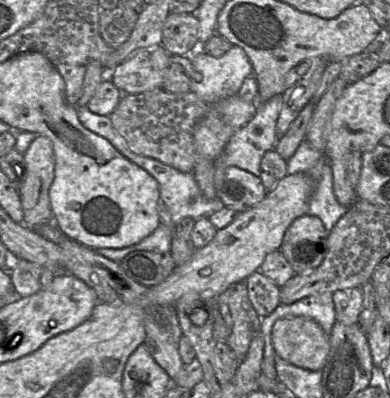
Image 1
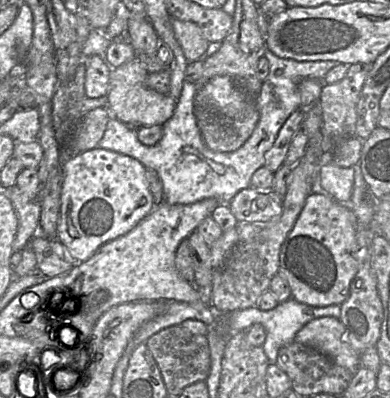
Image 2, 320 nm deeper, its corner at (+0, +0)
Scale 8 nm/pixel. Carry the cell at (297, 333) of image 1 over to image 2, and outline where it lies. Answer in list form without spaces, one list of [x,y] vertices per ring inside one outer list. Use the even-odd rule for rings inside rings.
[[[334,317],[309,321],[297,332],[294,341],[316,349],[352,374],[360,366],[359,355],[346,340],[345,327]]]

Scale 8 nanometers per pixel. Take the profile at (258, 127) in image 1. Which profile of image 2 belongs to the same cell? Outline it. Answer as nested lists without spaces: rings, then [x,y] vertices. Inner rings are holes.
[[[268,49],[264,56],[269,61],[269,73],[257,96],[259,121],[251,136],[236,151],[215,152],[205,145],[195,116],[197,84],[186,80],[184,80],[174,113],[162,125],[163,135],[156,145],[142,144],[137,138],[137,128],[128,126],[112,116],[108,120],[103,137],[97,147],[131,156],[146,168],[158,172],[163,183],[164,202],[167,204],[188,205],[208,198],[214,198],[220,204],[229,204],[235,194],[250,188],[251,177],[256,170],[264,166],[265,153],[272,147],[280,128],[292,112],[301,108],[298,89],[300,81],[304,78],[323,80],[331,68],[339,65],[338,62],[328,60],[297,61],[280,58]],[[277,69],[282,70],[281,76],[275,75]],[[275,100],[278,100],[278,105]],[[209,162],[222,165],[224,173],[220,175],[215,172]]]

